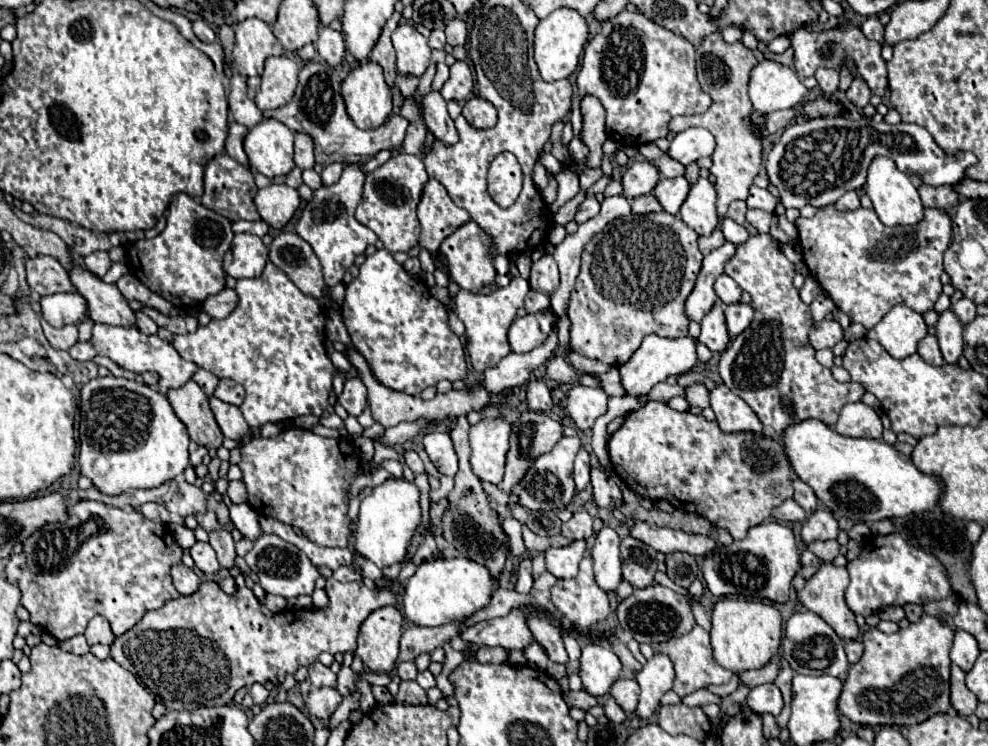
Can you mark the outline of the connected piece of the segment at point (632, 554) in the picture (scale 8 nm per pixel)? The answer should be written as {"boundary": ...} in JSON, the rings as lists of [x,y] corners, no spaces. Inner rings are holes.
{"boundary":[[[624,538],[620,544],[622,558],[622,578],[636,588],[646,588],[654,582],[656,572],[656,552],[644,550],[644,544],[632,538]]]}

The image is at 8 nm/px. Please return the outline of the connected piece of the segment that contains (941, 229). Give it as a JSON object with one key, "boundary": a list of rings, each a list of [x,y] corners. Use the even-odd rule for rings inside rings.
{"boundary":[[[828,204],[818,208],[818,212],[812,218],[800,216],[794,222],[794,226],[798,228],[800,250],[812,278],[834,300],[836,308],[850,316],[850,322],[858,322],[864,328],[872,328],[896,304],[904,304],[916,310],[918,314],[924,314],[932,310],[934,302],[942,294],[942,282],[940,282],[940,274],[944,272],[942,256],[952,240],[952,220],[950,214],[944,210],[924,208],[924,218],[914,226],[902,226],[902,224],[886,226],[878,220],[874,210],[860,206],[858,210],[852,212],[850,210],[840,212],[836,210],[834,204]]]}

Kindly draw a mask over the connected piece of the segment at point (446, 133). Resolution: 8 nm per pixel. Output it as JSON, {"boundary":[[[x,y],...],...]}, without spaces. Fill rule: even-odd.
{"boundary":[[[430,90],[430,92],[424,94],[424,98],[420,100],[426,128],[428,128],[436,138],[444,140],[444,144],[456,144],[454,120],[448,116],[446,104],[448,104],[448,102],[446,102],[446,100],[442,98],[442,94],[436,92],[436,90]]]}

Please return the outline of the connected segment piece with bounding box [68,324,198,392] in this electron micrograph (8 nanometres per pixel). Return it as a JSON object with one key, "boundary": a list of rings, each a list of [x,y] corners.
{"boundary":[[[94,324],[92,328],[92,338],[88,342],[76,342],[68,354],[78,360],[78,362],[88,362],[94,356],[108,356],[112,362],[116,362],[120,368],[130,370],[134,374],[142,374],[142,372],[158,372],[160,374],[160,382],[162,382],[162,390],[170,390],[170,388],[180,388],[182,384],[186,384],[194,372],[198,370],[198,366],[194,362],[184,360],[176,348],[152,334],[144,334],[142,330],[138,330],[136,326],[108,326],[108,324]]]}

